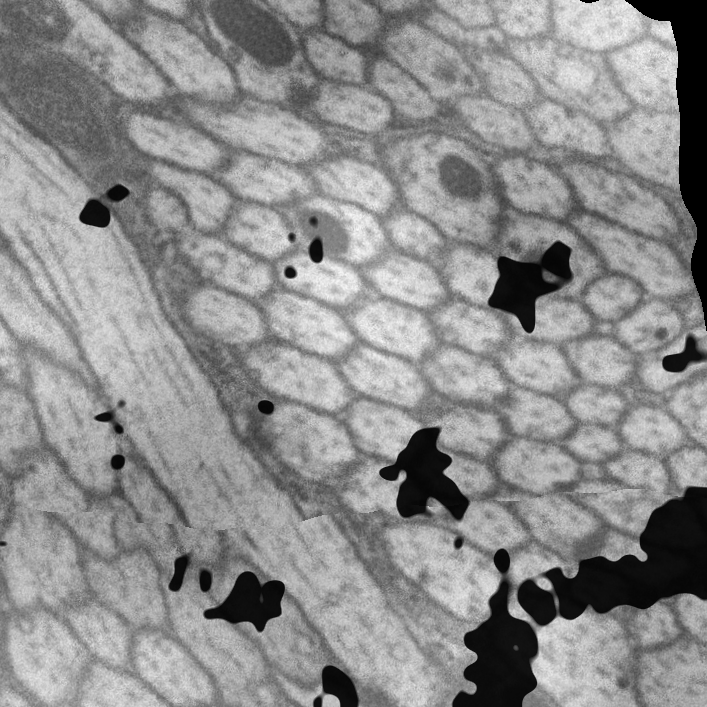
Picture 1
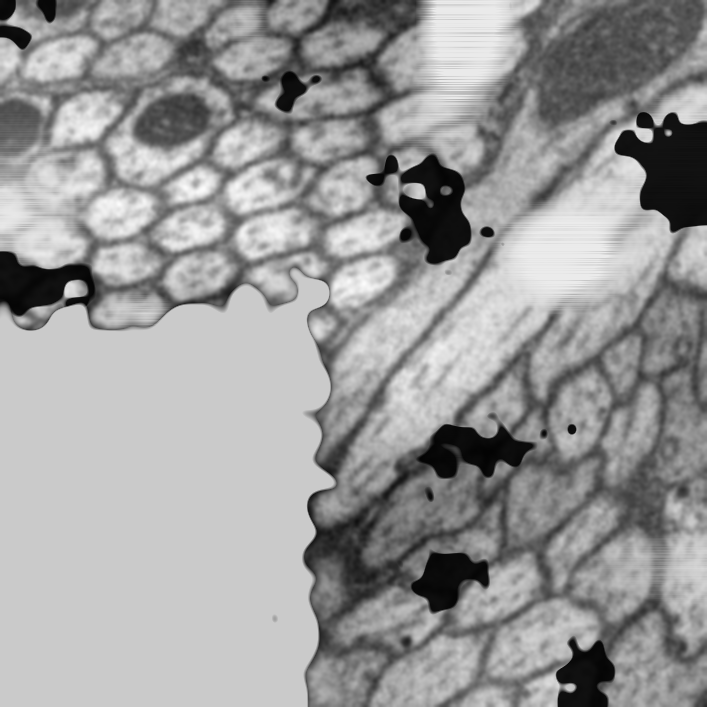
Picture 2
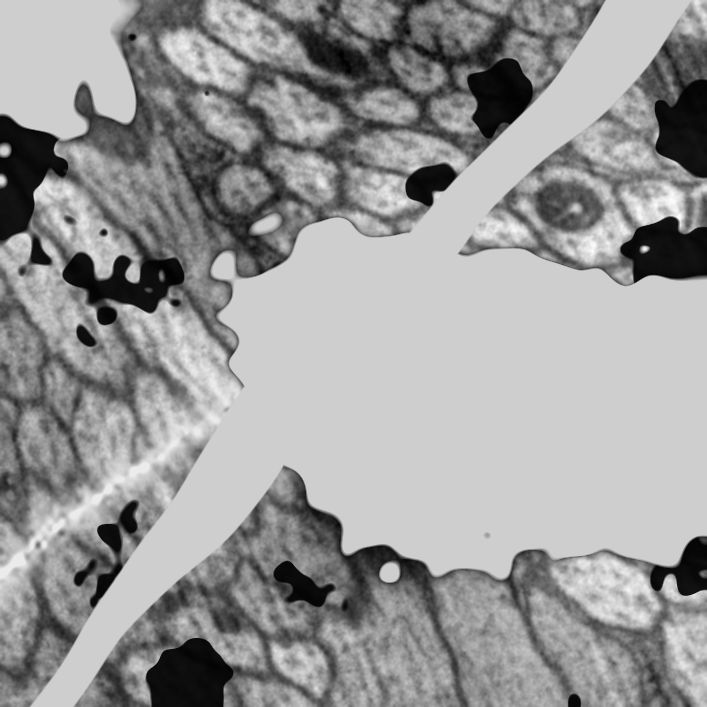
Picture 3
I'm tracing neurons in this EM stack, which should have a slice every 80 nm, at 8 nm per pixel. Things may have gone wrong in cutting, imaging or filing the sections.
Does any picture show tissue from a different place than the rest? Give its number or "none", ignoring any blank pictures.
none

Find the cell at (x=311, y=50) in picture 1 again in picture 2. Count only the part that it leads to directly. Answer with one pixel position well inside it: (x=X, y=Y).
(x=302, y=8)

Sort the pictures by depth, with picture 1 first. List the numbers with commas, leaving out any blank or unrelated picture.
1, 2, 3

